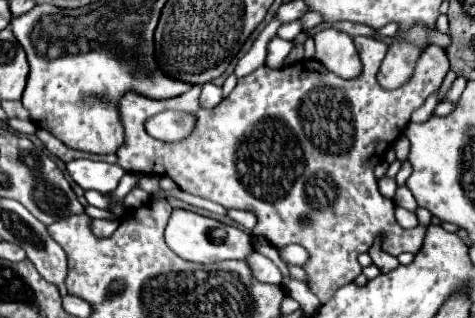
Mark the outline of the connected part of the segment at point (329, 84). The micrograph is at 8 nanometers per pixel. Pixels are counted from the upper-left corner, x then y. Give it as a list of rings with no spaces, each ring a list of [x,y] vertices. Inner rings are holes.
[[[356,36],[354,46],[364,64],[362,74],[354,80],[344,80],[332,74],[318,60],[300,60],[296,64],[278,70],[260,66],[246,78],[240,78],[230,98],[212,109],[200,106],[198,100],[200,86],[194,86],[184,96],[164,102],[148,100],[128,92],[128,96],[120,100],[120,116],[126,128],[126,140],[122,148],[116,152],[116,156],[76,152],[42,128],[38,128],[36,136],[62,162],[70,162],[76,158],[90,158],[90,160],[120,164],[120,168],[124,168],[130,174],[140,174],[140,172],[154,176],[166,174],[178,184],[178,188],[182,188],[188,194],[208,198],[212,202],[222,204],[224,208],[240,208],[254,212],[258,218],[256,236],[264,236],[276,248],[284,248],[288,244],[300,244],[308,250],[310,258],[302,266],[308,276],[306,284],[320,302],[326,302],[334,296],[338,288],[354,282],[354,278],[360,274],[358,254],[368,252],[372,248],[376,234],[386,236],[384,242],[388,242],[390,246],[388,250],[392,256],[400,256],[402,252],[412,252],[412,254],[420,252],[426,236],[426,226],[418,226],[418,230],[404,230],[394,220],[394,200],[380,194],[378,180],[374,176],[374,166],[380,160],[384,160],[386,150],[408,126],[412,112],[420,108],[424,100],[440,88],[442,80],[450,70],[446,52],[440,46],[432,44],[424,50],[424,56],[420,56],[416,72],[408,84],[404,84],[398,90],[384,90],[378,84],[376,74],[388,50],[386,42],[372,36]],[[164,110],[182,110],[194,114],[196,124],[192,134],[180,142],[160,142],[152,138],[144,130],[144,122],[150,116]]]

